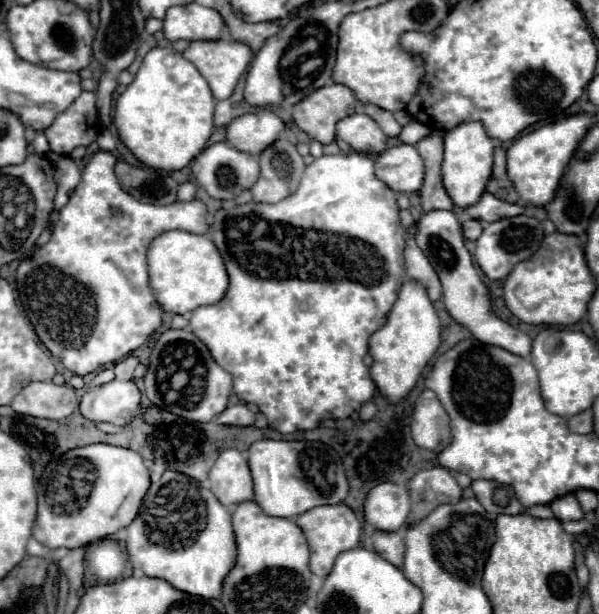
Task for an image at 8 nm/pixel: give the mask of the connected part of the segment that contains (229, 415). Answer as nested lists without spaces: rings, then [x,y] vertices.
[[[237,404],[237,406],[229,406],[213,422],[217,422],[217,424],[229,424],[229,426],[253,426],[255,412],[249,406]]]

